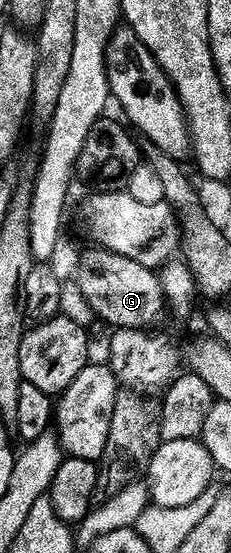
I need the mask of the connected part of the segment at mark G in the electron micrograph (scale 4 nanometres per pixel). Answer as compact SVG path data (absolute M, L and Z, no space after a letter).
M61 238L55 243L54 252L49 260L51 266L50 275L56 282L63 285L67 282L75 285L76 289L81 291L85 298L85 303L102 319L105 323L110 323L110 328L136 327L138 329L153 329L161 319L161 314L167 311L167 304L164 293L161 291L160 276L150 267L145 267L141 262L133 258L123 257L114 251L102 247L87 249L82 254L79 251L69 249L68 238Z

